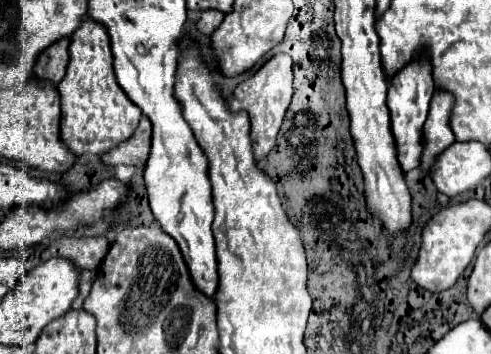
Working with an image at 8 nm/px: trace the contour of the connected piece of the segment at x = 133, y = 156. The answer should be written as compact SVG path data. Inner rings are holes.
M141 116L135 136L127 140L127 144L119 144L115 152L107 152L107 156L101 156L101 160L109 166L119 166L119 164L145 166L149 150L151 150L151 122L147 116Z

